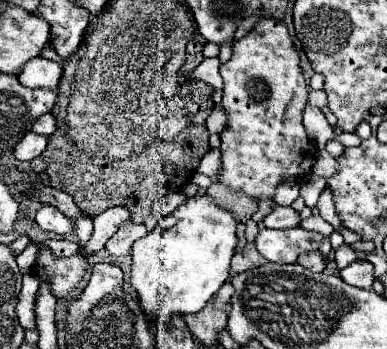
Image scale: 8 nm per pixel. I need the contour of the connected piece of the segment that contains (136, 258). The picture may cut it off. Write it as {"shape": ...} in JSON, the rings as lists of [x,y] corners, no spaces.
{"shape":[[[195,194],[187,198],[175,212],[165,216],[151,232],[133,244],[133,270],[131,286],[139,294],[139,302],[145,314],[155,314],[153,324],[165,324],[173,314],[199,312],[229,278],[229,264],[237,248],[237,220],[233,212],[219,206],[207,194]]]}

